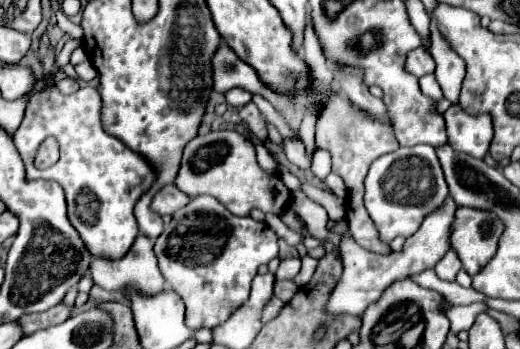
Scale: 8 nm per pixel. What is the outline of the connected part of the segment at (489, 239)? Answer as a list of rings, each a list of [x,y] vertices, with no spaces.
[[[458,207],[454,213],[450,247],[456,251],[468,275],[476,275],[496,253],[498,237],[504,225],[492,215],[468,207]]]

